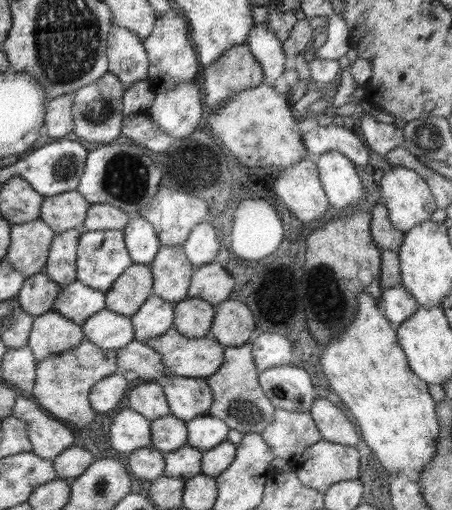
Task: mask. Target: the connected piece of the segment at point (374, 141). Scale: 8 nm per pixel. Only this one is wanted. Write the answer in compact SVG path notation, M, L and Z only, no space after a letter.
M368 114L361 117L360 132L364 138L368 150L376 154L384 155L403 141L403 130L392 124L386 124L375 120Z

